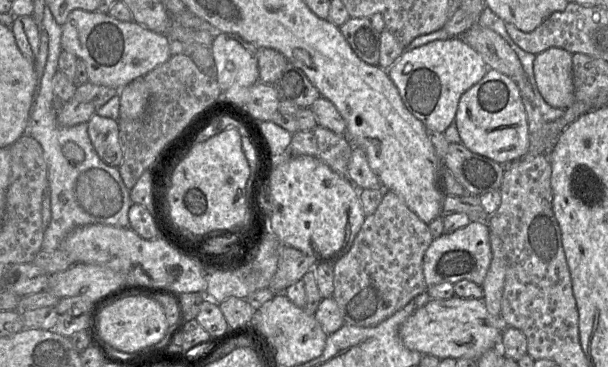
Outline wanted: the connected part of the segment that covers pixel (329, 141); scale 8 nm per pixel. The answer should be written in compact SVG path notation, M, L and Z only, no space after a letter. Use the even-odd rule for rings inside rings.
M318 125L310 131L293 134L287 156L315 157L341 177L349 179L348 164L353 147L345 135L338 135Z

